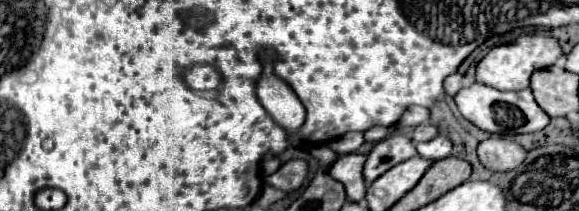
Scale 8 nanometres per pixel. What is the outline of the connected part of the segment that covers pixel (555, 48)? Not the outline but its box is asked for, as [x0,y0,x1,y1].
[476,35,562,91]

